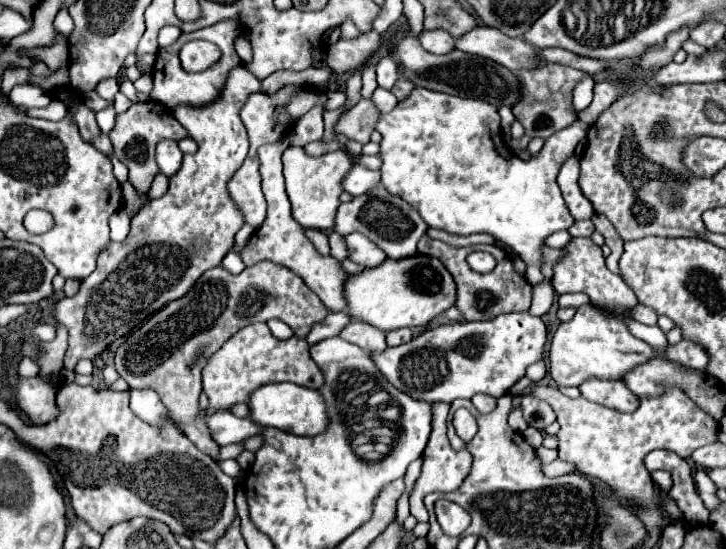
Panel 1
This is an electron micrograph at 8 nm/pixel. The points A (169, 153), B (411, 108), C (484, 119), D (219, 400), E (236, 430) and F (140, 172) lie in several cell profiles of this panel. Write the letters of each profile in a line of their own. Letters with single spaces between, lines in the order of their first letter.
A
B C
D
E
F

